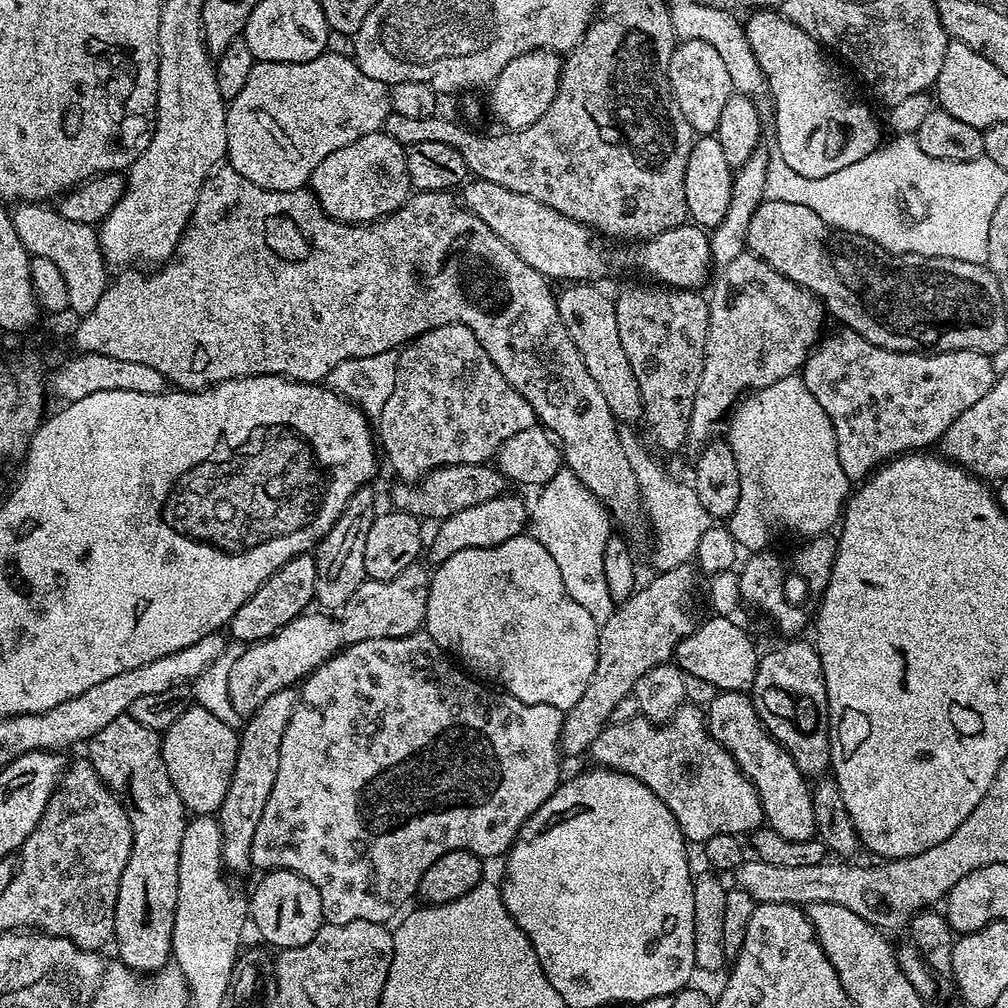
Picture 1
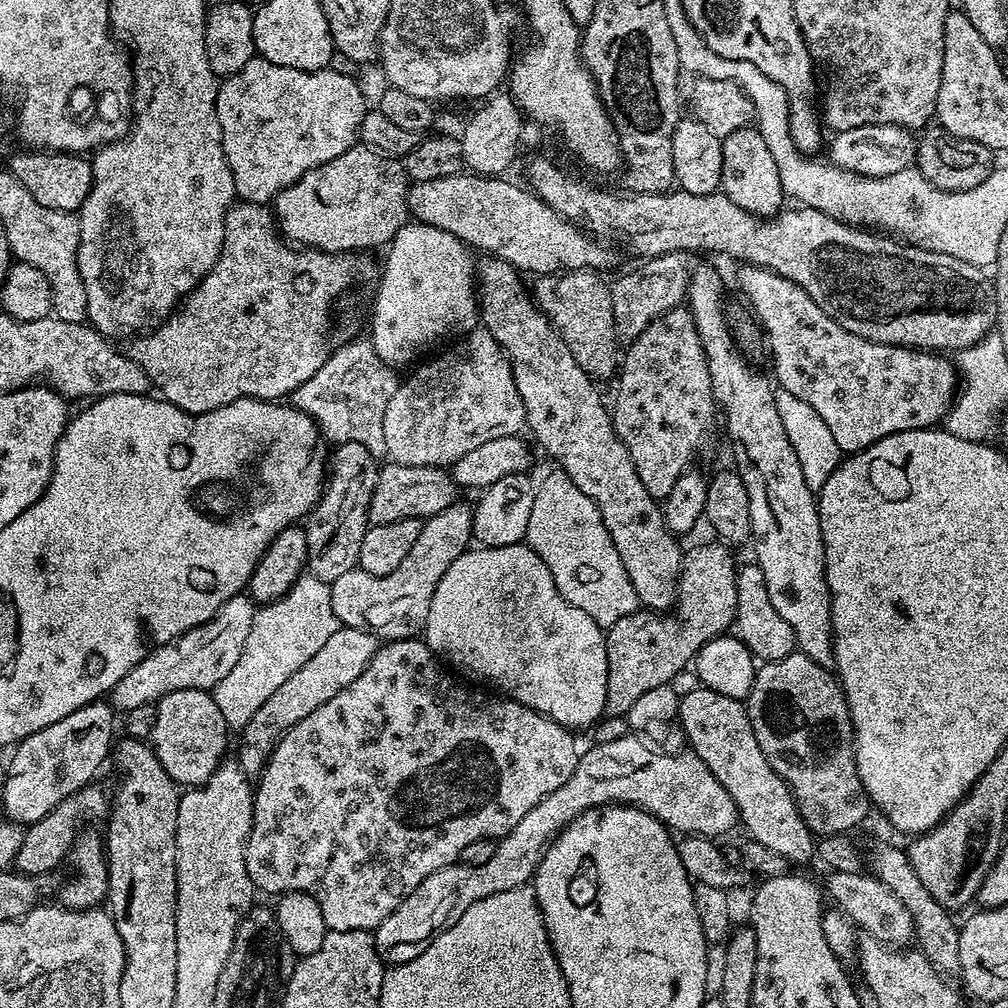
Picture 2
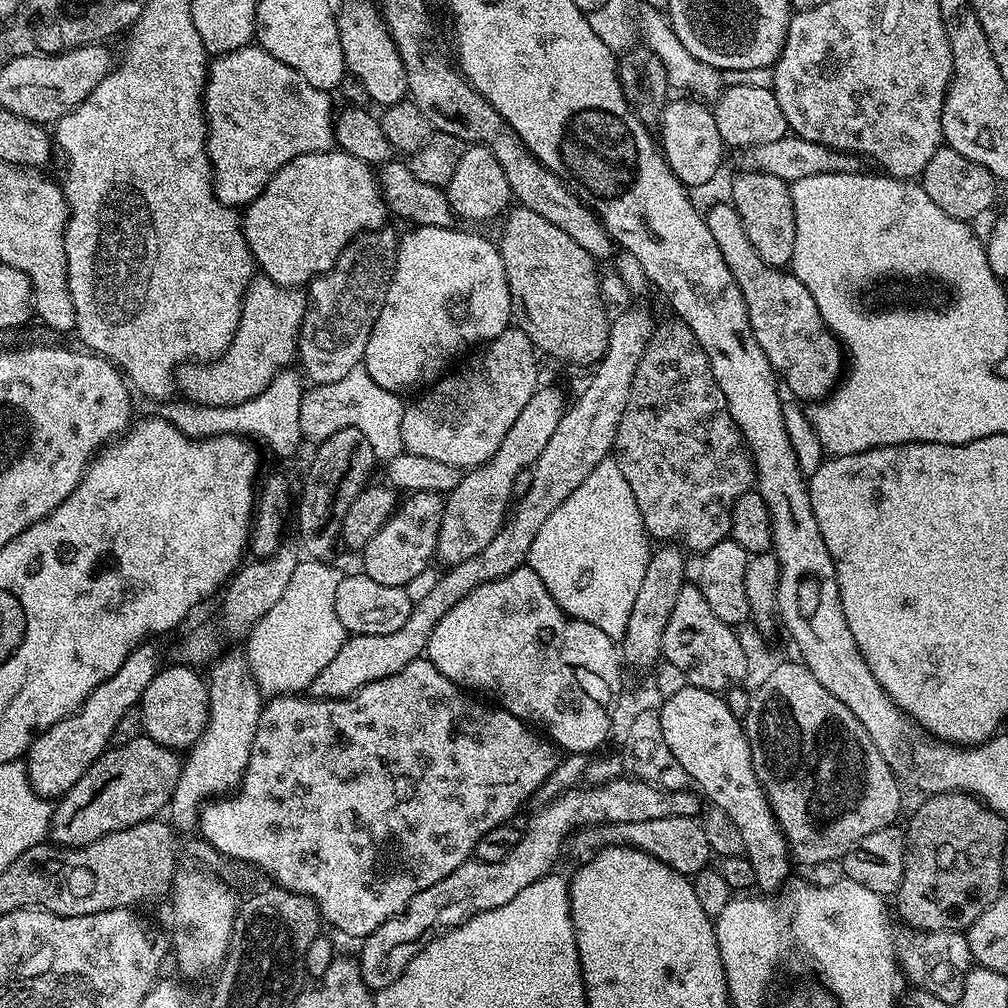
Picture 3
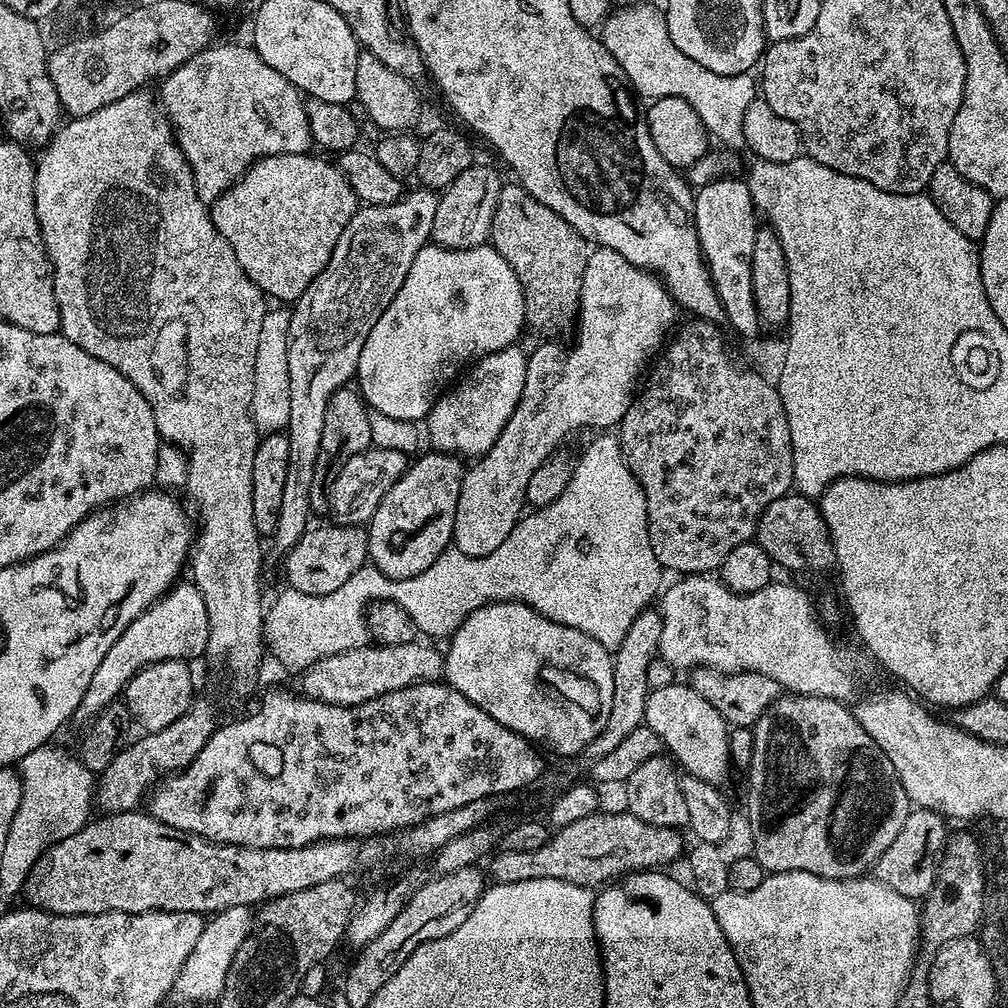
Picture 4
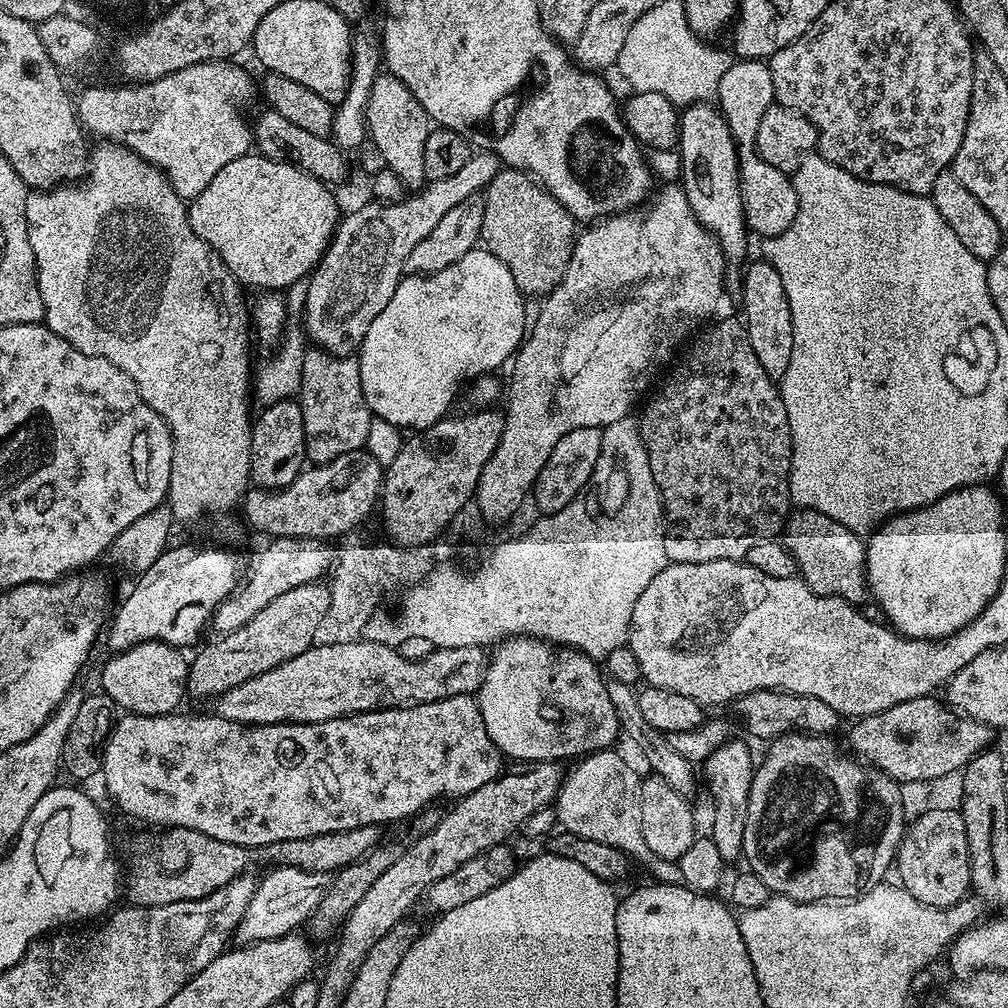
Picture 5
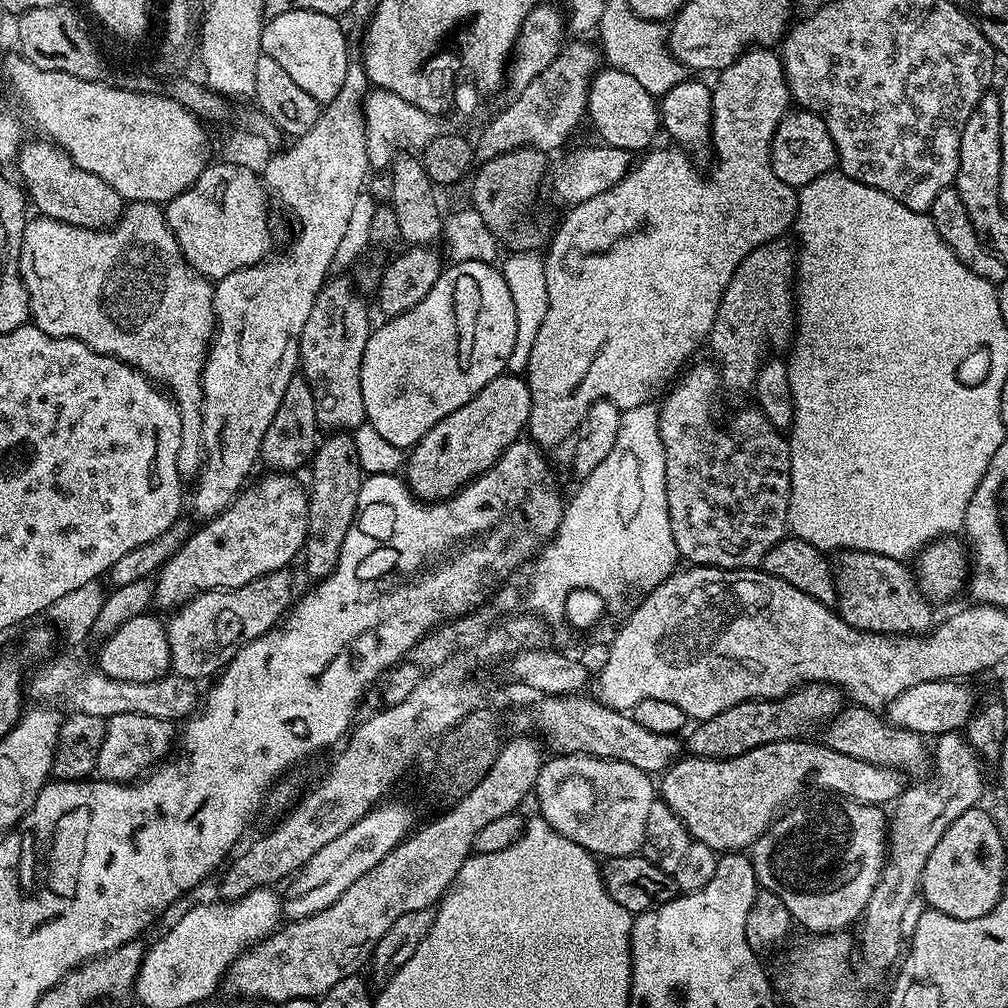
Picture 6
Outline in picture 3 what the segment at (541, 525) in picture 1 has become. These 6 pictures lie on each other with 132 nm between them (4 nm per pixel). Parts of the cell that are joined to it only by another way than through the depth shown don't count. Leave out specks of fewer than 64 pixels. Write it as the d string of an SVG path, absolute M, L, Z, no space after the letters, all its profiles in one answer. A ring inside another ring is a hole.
M609 458L598 462L598 466L586 474L586 482L546 518L542 530L538 530L534 538L534 546L530 546L526 564L542 578L542 586L550 590L554 602L558 602L564 613L590 622L590 626L598 626L602 634L620 642L630 622L630 610L634 610L634 598L638 598L638 586L642 586L642 577L646 574L650 555L648 544L650 537L644 531L638 502L634 502L634 494L630 494L630 486L626 486L626 478L622 478L622 470L618 470L615 459Z

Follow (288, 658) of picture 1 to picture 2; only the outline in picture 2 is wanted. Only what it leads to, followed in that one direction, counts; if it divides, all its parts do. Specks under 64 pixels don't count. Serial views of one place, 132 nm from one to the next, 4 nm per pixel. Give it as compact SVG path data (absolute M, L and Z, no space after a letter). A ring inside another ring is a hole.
M457 502L420 525L418 542L410 546L410 554L402 558L402 566L385 576L375 576L354 567L331 584L334 614L346 628L371 632L381 641L406 640L423 629L430 614L430 598L442 582L442 574L450 570L450 562L467 552L473 543L472 508Z

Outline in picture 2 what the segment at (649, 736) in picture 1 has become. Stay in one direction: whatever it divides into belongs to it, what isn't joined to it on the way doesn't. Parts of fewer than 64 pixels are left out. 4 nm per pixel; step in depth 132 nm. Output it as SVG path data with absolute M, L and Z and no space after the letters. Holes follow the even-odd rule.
M627 735L616 736L613 740L604 740L601 744L586 749L585 752L583 749L574 766L574 774L570 774L570 778L566 778L566 782L562 782L562 786L558 786L558 790L554 790L554 794L546 794L546 798L542 798L542 802L538 802L538 806L534 806L534 810L530 810L530 814L525 814L522 822L518 822L518 826L514 826L514 830L510 830L510 834L503 836L497 843L490 862L485 862L483 866L466 866L457 862L442 870L434 870L434 874L430 874L430 878L426 878L422 882L422 886L418 886L418 890L414 890L414 894L410 894L400 903L398 910L394 910L394 914L387 916L374 929L376 949L385 965L405 964L418 958L418 954L422 954L422 950L426 950L428 941L433 940L435 936L444 931L460 913L465 912L470 906L474 906L474 902L478 902L482 898L490 898L490 894L502 894L502 890L525 887L536 875L537 863L543 856L545 848L552 843L557 832L587 808L595 808L601 804L613 802L631 804L632 807L640 808L643 812L648 812L654 818L658 818L673 833L684 836L721 838L720 836L726 835L732 827L737 827L738 817L734 798L730 798L730 794L726 794L722 782L718 782L718 778L714 778L714 774L710 774L706 762L702 762L702 758L698 758L695 752L683 750L684 752L678 753L677 756L667 756L664 750L657 750L655 747L649 746L639 735Z

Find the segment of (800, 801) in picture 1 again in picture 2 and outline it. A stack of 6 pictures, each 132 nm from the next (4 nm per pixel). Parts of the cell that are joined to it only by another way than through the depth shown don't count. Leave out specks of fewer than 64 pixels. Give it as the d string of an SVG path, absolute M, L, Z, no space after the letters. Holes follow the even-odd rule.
M703 686L694 690L694 694L686 694L680 697L680 714L678 717L679 727L682 729L682 736L688 739L687 747L695 752L702 762L722 782L726 794L734 798L734 806L739 823L744 824L748 831L747 835L751 839L757 840L766 850L774 850L792 862L793 865L799 866L804 864L808 859L814 856L814 834L802 822L802 814L798 814L798 806L792 797L792 791L786 786L786 782L766 762L766 754L762 754L762 746L758 746L758 738L754 738L754 726L750 726L748 709L741 701L734 698L726 698L726 694L718 694L714 690Z

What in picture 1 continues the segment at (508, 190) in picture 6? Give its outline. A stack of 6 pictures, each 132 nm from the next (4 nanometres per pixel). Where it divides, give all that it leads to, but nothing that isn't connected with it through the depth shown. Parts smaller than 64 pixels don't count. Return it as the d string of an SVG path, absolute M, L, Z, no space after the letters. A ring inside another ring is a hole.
M572 282L565 288L568 289L556 296L558 314L574 346L578 346L582 362L586 362L586 370L590 370L590 378L594 378L598 390L602 390L602 398L606 398L606 406L610 406L617 421L639 421L644 414L644 399L638 388L638 378L634 378L630 358L626 358L626 350L622 350L622 338L618 338L618 318L613 297L599 292L596 289L599 287L592 282Z

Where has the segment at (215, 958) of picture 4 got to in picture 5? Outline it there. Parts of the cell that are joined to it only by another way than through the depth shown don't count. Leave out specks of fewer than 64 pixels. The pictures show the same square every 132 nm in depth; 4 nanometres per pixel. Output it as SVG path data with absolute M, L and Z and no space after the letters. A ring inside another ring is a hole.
M273 867L259 879L254 890L254 898L250 898L250 906L242 914L242 920L236 928L235 939L244 944L252 944L256 940L273 940L297 931L299 924L307 925L312 919L316 907L322 902L330 883L323 872L307 872L301 868Z

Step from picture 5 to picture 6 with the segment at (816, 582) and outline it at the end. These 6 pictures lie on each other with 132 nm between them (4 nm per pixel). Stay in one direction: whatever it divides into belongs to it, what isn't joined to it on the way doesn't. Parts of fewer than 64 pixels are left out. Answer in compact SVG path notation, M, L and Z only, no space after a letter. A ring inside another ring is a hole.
M853 548L841 551L839 556L840 565L836 564L834 568L834 608L847 624L860 632L885 634L923 634L933 627L932 608L928 605L931 603L917 588L913 573L905 561Z

